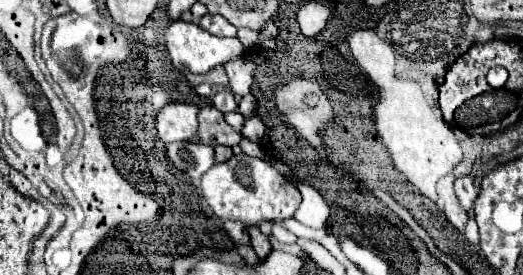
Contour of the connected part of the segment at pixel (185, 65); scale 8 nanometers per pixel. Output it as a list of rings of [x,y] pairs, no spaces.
[[[177,20],[171,26],[167,26],[167,30],[165,30],[165,46],[169,50],[173,66],[177,70],[189,70],[193,74],[209,72],[215,66],[221,66],[221,64],[227,64],[229,60],[239,58],[241,52],[243,52],[243,44],[241,44],[241,40],[237,36],[235,38],[219,38],[219,36],[209,34],[201,26],[197,26],[193,22],[187,24],[183,20]]]

